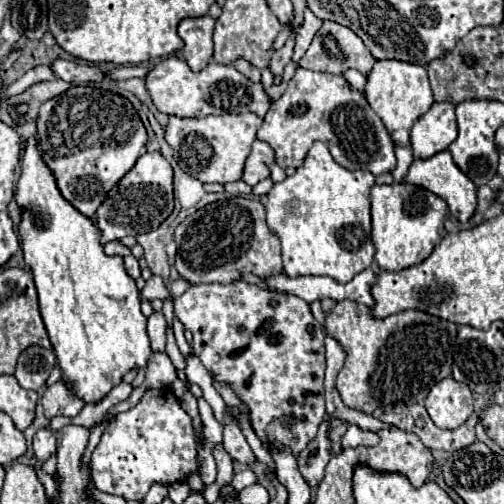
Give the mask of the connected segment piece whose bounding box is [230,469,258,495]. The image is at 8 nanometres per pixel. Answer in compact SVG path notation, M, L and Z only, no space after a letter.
M244 469L244 471L240 471L240 473L234 475L234 479L232 479L230 485L234 489L234 495L238 495L242 489L246 489L246 487L250 487L254 483L258 483L258 475L252 469Z

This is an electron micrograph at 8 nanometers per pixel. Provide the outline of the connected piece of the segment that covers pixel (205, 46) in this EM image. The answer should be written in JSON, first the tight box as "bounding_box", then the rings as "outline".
{"bounding_box":[178,15,214,71],"outline":[[[210,15],[184,19],[178,25],[178,35],[184,39],[184,59],[192,71],[202,71],[212,59],[214,19]]]}

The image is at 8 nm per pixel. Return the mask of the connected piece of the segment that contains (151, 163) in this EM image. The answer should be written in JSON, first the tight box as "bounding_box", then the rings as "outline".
{"bounding_box":[96,151,174,243],"outline":[[[156,151],[144,153],[136,165],[120,179],[120,183],[108,193],[108,199],[96,211],[98,227],[102,231],[102,241],[108,243],[112,239],[120,239],[126,235],[140,235],[160,227],[162,221],[174,209],[174,191],[172,191],[172,167],[170,163]]]}

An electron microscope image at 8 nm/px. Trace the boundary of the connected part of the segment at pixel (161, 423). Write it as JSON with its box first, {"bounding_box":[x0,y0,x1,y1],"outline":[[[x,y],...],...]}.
{"bounding_box":[92,387,198,501],"outline":[[[168,387],[146,389],[142,399],[132,409],[128,409],[126,413],[118,413],[114,419],[110,419],[108,427],[100,437],[98,447],[92,453],[94,487],[102,493],[122,495],[124,499],[136,499],[136,501],[142,501],[146,497],[152,483],[172,485],[176,481],[188,479],[188,475],[196,469],[198,469],[198,461],[196,461],[196,439],[194,439],[192,419],[184,413],[178,397]]]}

